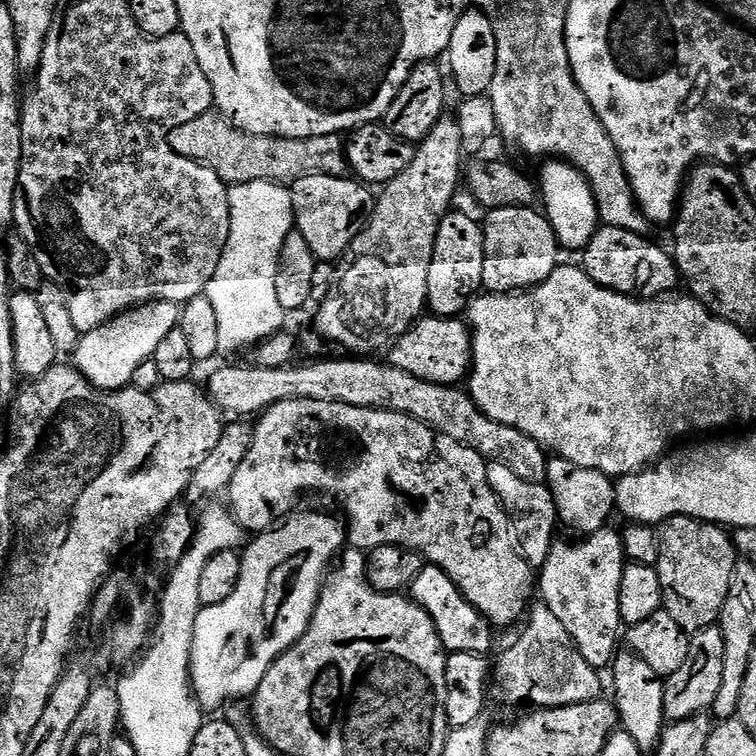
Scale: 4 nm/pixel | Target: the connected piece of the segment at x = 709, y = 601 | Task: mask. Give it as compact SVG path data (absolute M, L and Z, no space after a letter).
M672 516L669 520L665 520L663 524L659 525L658 535L660 537L660 549L658 550L658 558L654 567L658 578L662 582L663 611L668 612L670 618L674 618L674 622L678 622L678 626L682 626L682 630L689 634L713 627L719 621L722 614L722 606L726 602L726 594L730 594L730 582L734 578L734 566L738 559L736 547L732 545L729 529L718 524L713 524L711 520L699 520L697 516Z

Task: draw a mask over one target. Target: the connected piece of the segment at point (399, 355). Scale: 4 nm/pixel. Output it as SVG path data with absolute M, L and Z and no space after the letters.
M425 314L390 345L386 360L398 370L414 374L414 378L422 378L422 382L456 386L467 381L470 375L472 333L463 319Z

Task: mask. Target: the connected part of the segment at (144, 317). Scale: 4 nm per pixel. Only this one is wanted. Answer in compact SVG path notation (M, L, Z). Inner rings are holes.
M152 300L148 304L138 304L126 312L120 312L112 320L107 320L92 332L85 332L80 337L74 353L74 367L85 379L89 380L95 388L103 388L105 392L114 392L118 388L129 387L134 378L134 370L142 366L142 362L151 360L154 350L158 350L158 342L170 334L170 330L178 327L180 322L181 305L165 300Z

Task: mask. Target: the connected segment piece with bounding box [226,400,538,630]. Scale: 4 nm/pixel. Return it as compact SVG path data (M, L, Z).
M287 400L272 405L255 421L250 450L246 454L246 458L242 458L242 466L238 466L238 474L234 474L234 478L228 483L226 497L228 496L227 503L230 505L232 515L243 526L245 533L259 534L269 531L277 522L283 521L297 507L295 504L299 502L303 492L329 492L344 507L344 512L348 515L346 540L351 547L371 550L378 546L397 544L420 553L428 564L436 564L448 575L454 582L454 586L458 586L458 590L464 595L466 602L470 602L470 606L478 609L488 619L493 629L500 630L500 628L510 627L520 615L521 619L529 611L534 600L534 589L537 587L538 580L534 575L534 569L524 561L524 556L514 539L512 523L509 522L504 508L500 505L500 499L492 493L492 487L488 481L488 465L489 461L485 460L482 454L478 454L478 450L470 450L470 446L462 446L462 442L454 442L454 438L449 436L441 436L428 424L401 412L350 406L346 402Z

